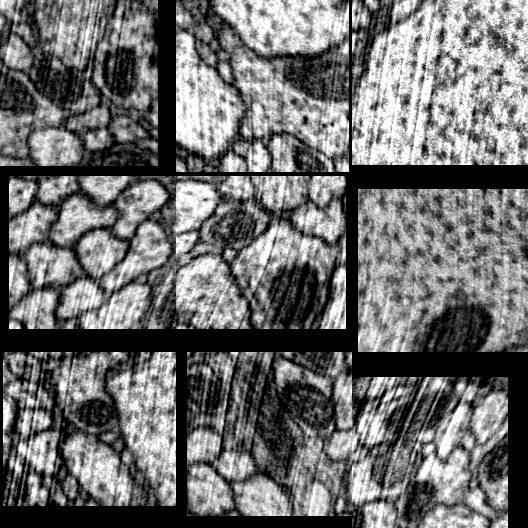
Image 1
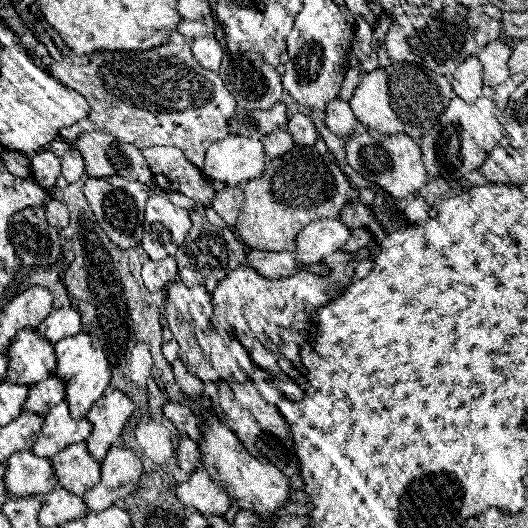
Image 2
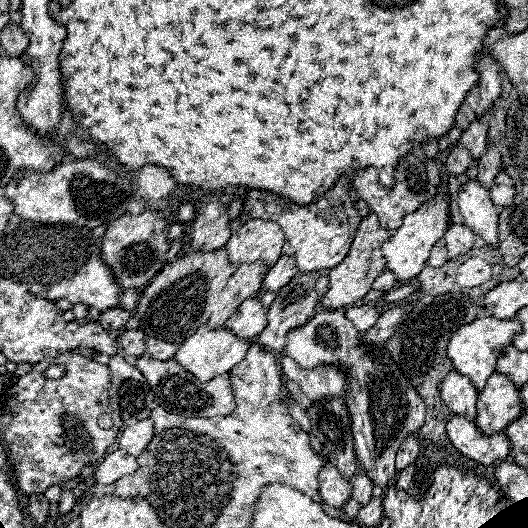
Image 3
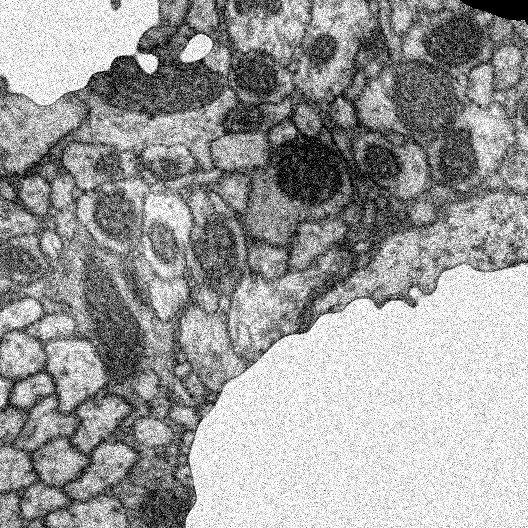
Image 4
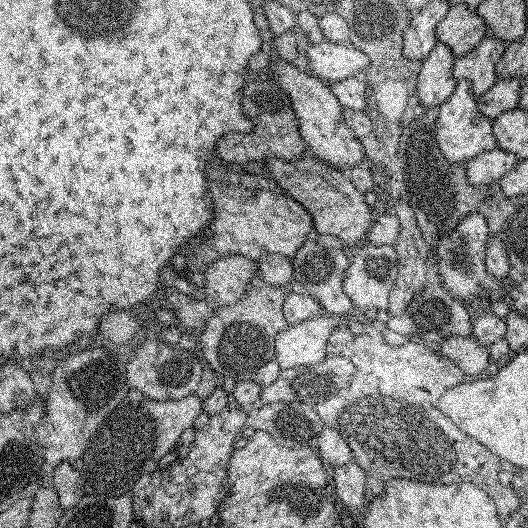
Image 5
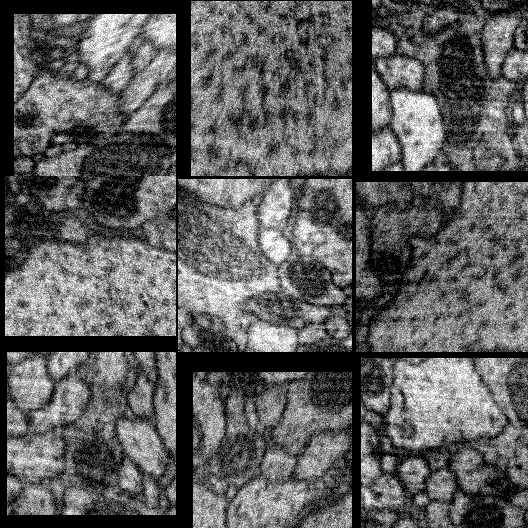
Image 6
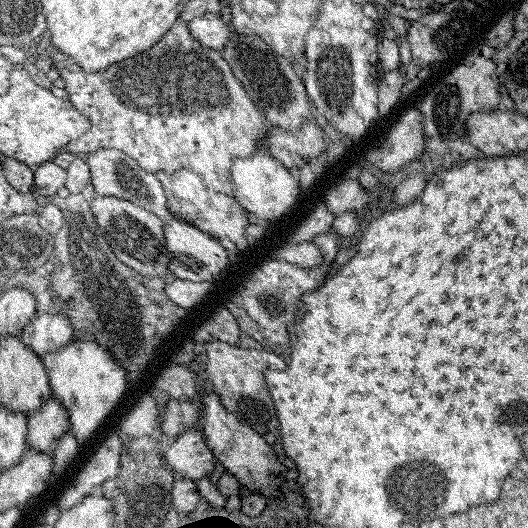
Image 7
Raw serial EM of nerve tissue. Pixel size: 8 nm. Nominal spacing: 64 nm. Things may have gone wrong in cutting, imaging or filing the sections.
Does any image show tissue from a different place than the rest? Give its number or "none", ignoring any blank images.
none

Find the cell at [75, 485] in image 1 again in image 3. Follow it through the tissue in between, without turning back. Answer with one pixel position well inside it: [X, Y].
[459, 159]

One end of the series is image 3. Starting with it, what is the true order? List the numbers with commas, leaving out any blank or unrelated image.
3, 5, 6, 4, 2, 7, 1

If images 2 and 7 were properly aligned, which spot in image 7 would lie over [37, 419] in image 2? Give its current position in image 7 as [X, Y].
[42, 465]

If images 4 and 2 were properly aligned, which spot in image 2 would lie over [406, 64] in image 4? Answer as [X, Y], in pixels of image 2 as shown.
[392, 64]

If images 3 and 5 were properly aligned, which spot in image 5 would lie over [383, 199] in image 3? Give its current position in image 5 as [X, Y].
[264, 142]

